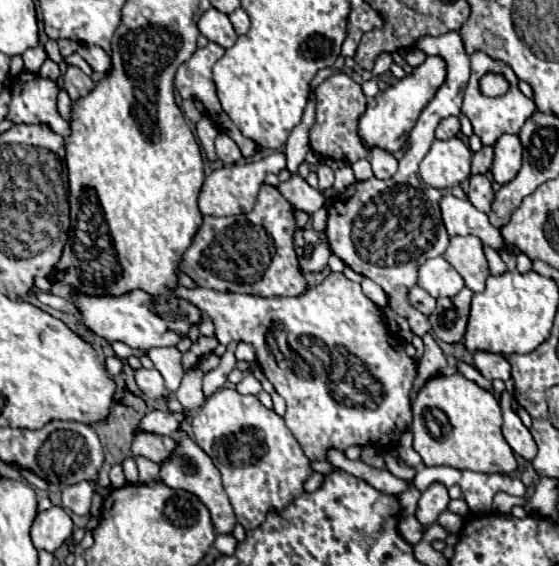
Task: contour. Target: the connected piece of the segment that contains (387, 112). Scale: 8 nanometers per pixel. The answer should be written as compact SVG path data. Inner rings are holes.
M427 55L427 59L421 65L417 65L411 75L399 79L395 85L387 87L385 91L369 99L367 111L359 119L359 135L363 135L363 143L367 143L367 149L383 147L391 153L403 149L421 111L435 97L437 89L445 83L445 79L447 79L445 61L439 55Z

